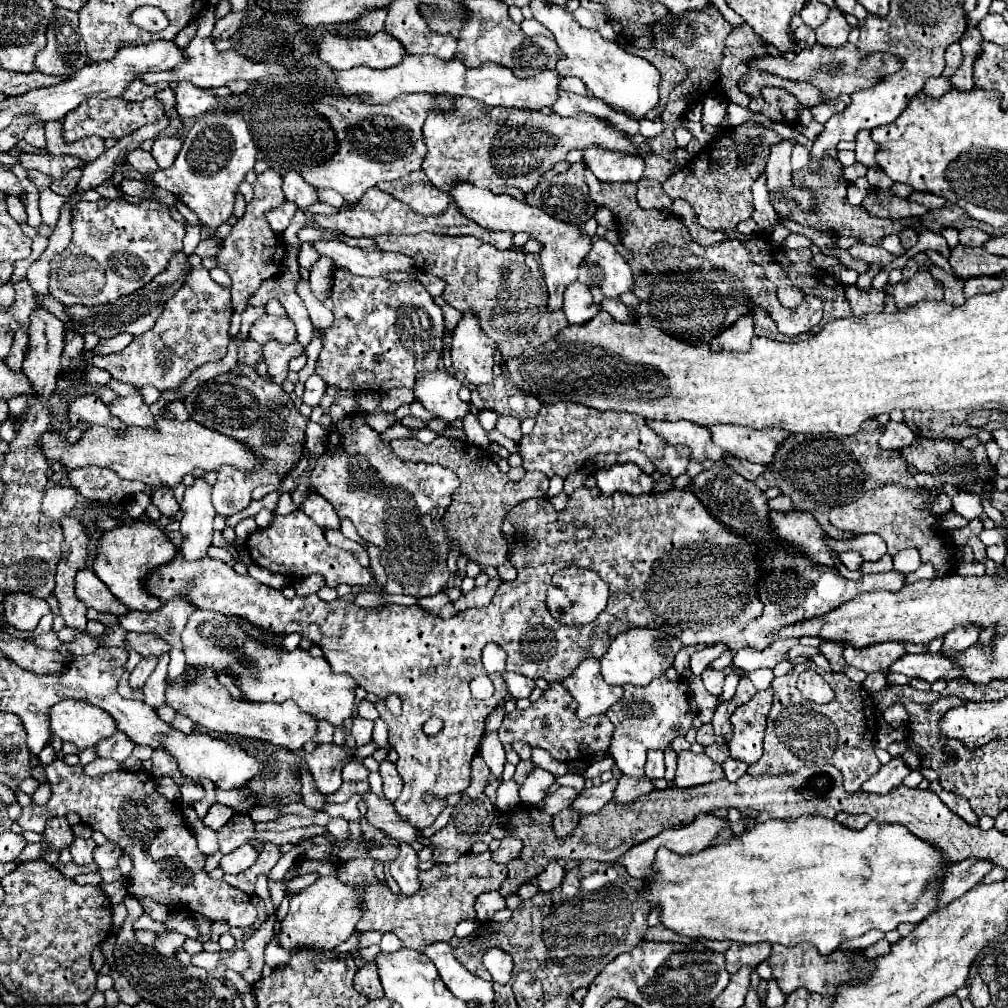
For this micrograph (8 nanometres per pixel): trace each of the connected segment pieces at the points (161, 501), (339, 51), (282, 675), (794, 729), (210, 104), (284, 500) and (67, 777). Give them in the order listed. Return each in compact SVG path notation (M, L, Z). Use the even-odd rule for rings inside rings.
M160 487L152 493L152 503L164 513L164 515L176 515L180 511L180 505L176 503L174 499L174 493L172 489L166 489L166 487Z
M380 31L370 37L338 37L326 33L320 37L316 53L324 63L328 63L334 69L352 69L356 65L368 65L372 69L388 69L400 65L400 61L408 55L404 45L400 45L400 41L396 41L396 37L392 37L386 31Z
M196 609L182 631L182 645L190 665L226 673L252 703L280 703L292 699L304 713L314 715L316 719L326 719L336 727L352 715L356 689L356 681L352 677L346 673L332 673L332 667L324 661L324 657L312 657L306 649L296 647L294 651L286 651L282 647L274 647L274 643L258 641L246 635L232 617L224 617L224 613Z
M812 661L798 663L790 673L774 677L774 703L768 713L768 725L764 735L764 753L760 761L748 767L750 775L760 773L792 773L800 767L812 767L812 763L830 763L844 775L844 789L848 793L860 791L862 783L876 773L880 761L874 755L874 733L876 733L876 705L860 683L850 681L844 673L826 673ZM814 669L820 673L828 685L834 689L836 697L828 705L818 705L806 701L796 689L796 679L800 671Z
M180 81L174 93L176 93L176 111L180 113L180 117L196 117L216 107L216 95L212 95L210 89L200 89L188 85L186 81Z
M282 493L282 495L280 495L280 499L278 499L278 503L276 503L274 515L288 515L288 513L290 513L290 511L294 511L294 509L296 509L296 505L292 503L290 493Z
M54 759L52 763L48 763L44 767L44 771L52 785L52 797L44 805L34 803L34 805L28 805L22 809L22 815L16 819L16 823L22 829L42 834L46 821L50 817L66 817L68 813L78 813L84 825L88 825L94 831L102 831L110 841L118 843L124 853L130 855L130 859L134 863L134 871L130 873L132 885L128 887L128 893L132 893L136 897L152 897L158 903L170 903L170 901L184 903L192 913L204 915L210 921L226 921L230 927L248 929L256 923L258 911L256 911L250 895L228 885L226 881L214 881L208 877L208 873L204 873L202 867L204 867L206 857L198 851L196 839L184 823L182 809L156 791L154 779L148 771L116 771L116 773L108 773L108 775L100 775L100 777L88 777L84 773L82 765L70 767L62 759Z

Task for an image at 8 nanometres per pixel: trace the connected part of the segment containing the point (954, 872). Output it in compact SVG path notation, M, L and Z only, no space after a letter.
M976 857L952 863L944 873L938 907L944 907L946 903L962 897L968 889L980 883L992 871L992 867L994 865L990 861L976 861Z

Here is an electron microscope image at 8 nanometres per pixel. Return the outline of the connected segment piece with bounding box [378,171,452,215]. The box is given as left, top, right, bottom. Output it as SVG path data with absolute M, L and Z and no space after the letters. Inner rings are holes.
M416 171L406 175L404 179L392 183L380 183L382 191L390 193L398 201L410 205L412 211L420 215L440 215L452 203L452 197L440 189L436 189L424 171Z

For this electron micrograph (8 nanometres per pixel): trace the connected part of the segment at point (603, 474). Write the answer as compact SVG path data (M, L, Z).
M622 463L622 465L612 465L610 469L600 469L596 471L596 481L598 489L602 493L630 493L630 495L644 495L652 493L654 479L646 475L636 463Z

